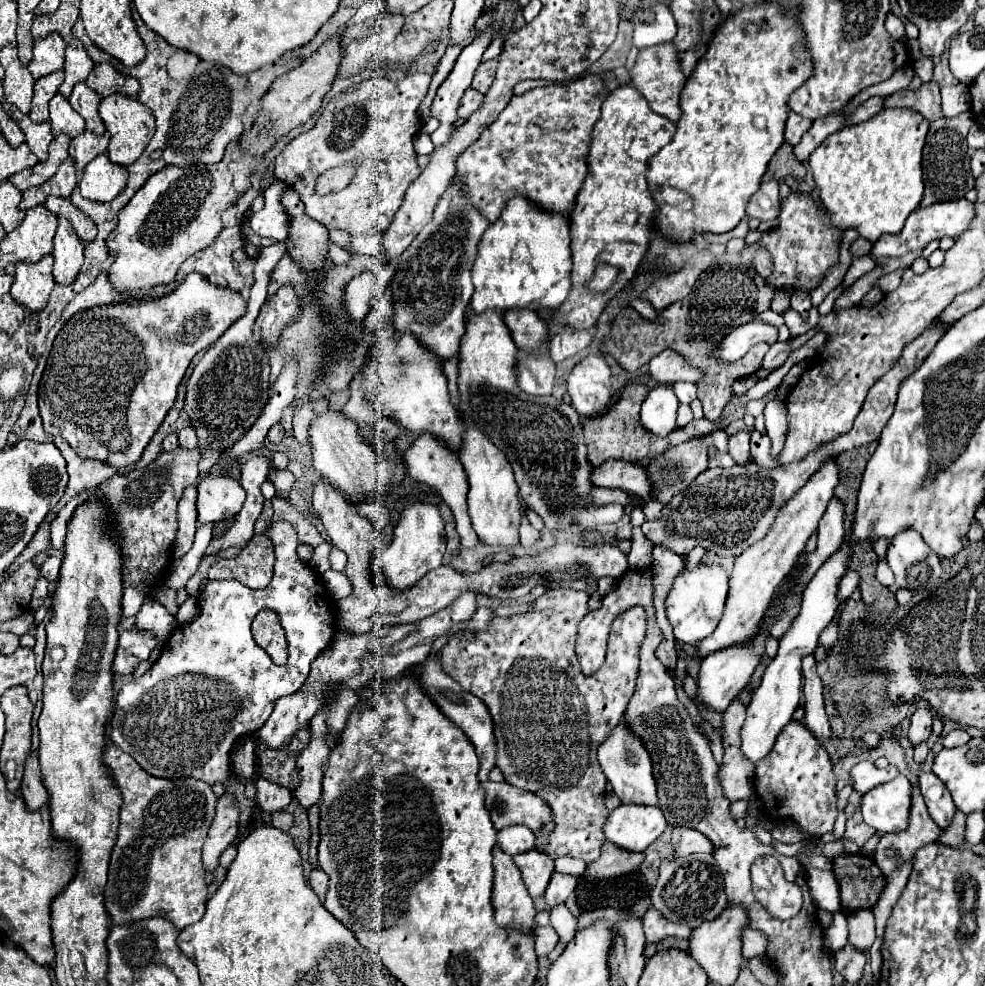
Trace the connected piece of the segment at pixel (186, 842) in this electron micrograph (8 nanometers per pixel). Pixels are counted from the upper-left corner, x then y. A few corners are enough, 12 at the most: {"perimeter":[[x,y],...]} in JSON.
{"perimeter":[[107,745],[123,795],[113,925],[203,917],[203,781],[153,777]]}

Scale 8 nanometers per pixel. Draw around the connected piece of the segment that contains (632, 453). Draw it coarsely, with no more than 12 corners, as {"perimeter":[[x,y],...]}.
{"perimeter":[[625,385],[605,419],[583,421],[589,459],[641,461],[647,385]]}

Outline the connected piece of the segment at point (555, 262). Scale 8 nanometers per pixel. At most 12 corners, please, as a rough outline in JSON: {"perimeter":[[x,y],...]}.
{"perimeter":[[511,199],[483,233],[469,307],[557,311],[567,219]]}

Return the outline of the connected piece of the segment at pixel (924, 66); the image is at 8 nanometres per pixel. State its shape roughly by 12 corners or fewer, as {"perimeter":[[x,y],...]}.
{"perimeter":[[923,55],[914,62],[923,83],[932,80],[934,63]]}

